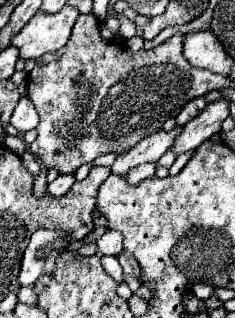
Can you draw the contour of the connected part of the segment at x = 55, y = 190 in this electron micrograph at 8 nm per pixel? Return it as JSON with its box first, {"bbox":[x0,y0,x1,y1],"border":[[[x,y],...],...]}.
{"bbox":[48,175,74,197],"border":[[[58,175],[58,179],[54,179],[52,183],[48,183],[48,193],[54,197],[66,195],[70,191],[70,187],[74,185],[74,175]]]}

